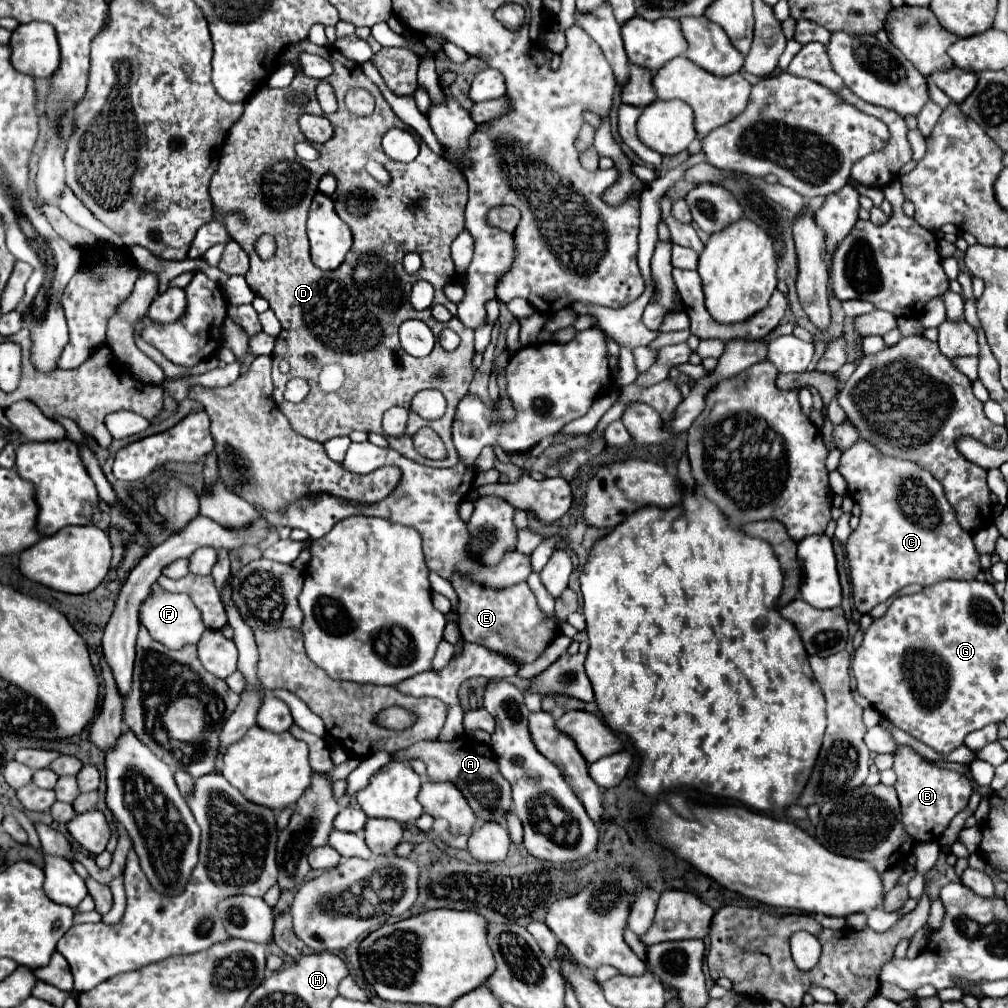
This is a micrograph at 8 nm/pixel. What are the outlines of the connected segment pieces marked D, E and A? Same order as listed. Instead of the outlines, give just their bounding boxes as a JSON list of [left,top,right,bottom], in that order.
[[210,40,476,468],[450,574,558,664],[392,736,512,826]]

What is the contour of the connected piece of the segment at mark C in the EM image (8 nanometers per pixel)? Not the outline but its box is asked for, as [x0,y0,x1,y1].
[838,440,980,614]

